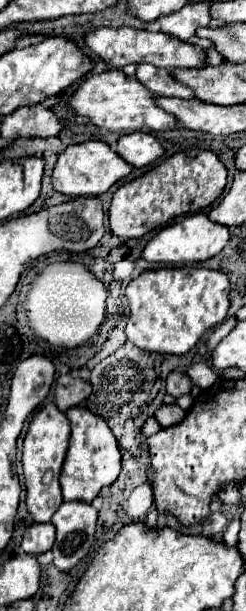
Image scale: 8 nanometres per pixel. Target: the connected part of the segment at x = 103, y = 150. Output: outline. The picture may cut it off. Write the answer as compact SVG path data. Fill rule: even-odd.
M85 141L79 145L69 145L57 159L57 165L53 169L53 187L59 193L65 193L69 197L97 197L105 193L113 183L125 179L133 167L121 159L111 147L103 141Z

